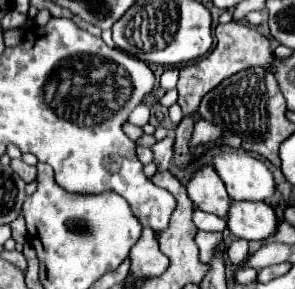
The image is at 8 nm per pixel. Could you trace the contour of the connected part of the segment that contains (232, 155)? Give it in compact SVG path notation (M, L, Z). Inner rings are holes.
M224 146L213 162L233 200L265 202L275 194L273 172L250 153Z

